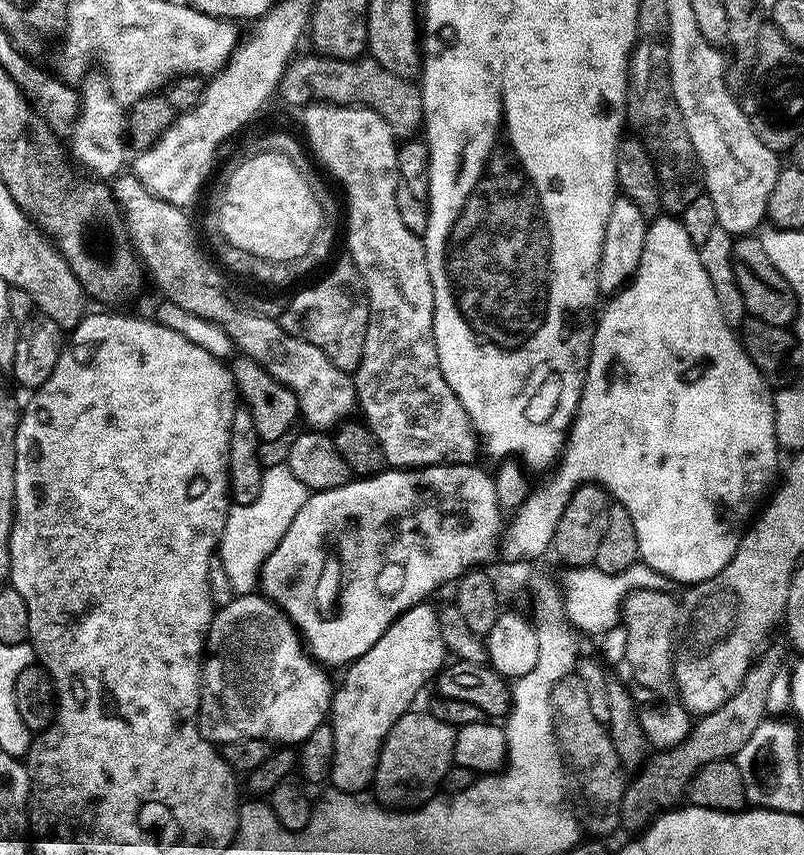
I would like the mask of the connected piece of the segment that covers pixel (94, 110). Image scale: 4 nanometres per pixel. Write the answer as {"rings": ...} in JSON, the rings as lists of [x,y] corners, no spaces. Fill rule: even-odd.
{"rings":[[[92,70],[87,73],[87,75],[84,76],[82,80],[82,86],[84,86],[84,92],[83,88],[82,91],[79,93],[78,96],[78,115],[74,121],[74,127],[71,129],[72,132],[72,148],[70,144],[70,152],[73,157],[74,155],[77,156],[78,159],[81,160],[82,163],[85,164],[86,167],[89,168],[90,171],[92,172],[97,172],[98,175],[100,176],[109,176],[109,178],[115,177],[117,173],[121,171],[124,167],[124,138],[126,139],[126,112],[125,109],[121,107],[121,104],[116,98],[116,93],[114,91],[113,85],[109,83],[109,81],[106,79],[106,76],[103,71],[100,70]]]}

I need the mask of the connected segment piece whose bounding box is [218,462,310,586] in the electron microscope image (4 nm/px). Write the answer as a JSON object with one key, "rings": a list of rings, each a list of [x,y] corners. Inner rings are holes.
{"rings":[[[280,462],[273,468],[263,469],[259,489],[251,497],[253,500],[249,504],[236,504],[233,508],[231,505],[227,509],[222,531],[218,536],[218,548],[225,572],[233,585],[248,584],[261,575],[268,555],[276,549],[278,542],[282,542],[282,534],[290,530],[294,514],[308,500],[309,495],[308,487],[288,469],[287,463]]]}

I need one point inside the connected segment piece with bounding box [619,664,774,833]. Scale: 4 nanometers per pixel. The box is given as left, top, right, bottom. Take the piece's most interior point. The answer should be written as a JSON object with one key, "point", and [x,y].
{"point":[717,735]}

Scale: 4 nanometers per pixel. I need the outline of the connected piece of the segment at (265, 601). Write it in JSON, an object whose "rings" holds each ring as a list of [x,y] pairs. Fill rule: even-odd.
{"rings":[[[238,596],[227,601],[228,612],[216,610],[208,625],[206,650],[209,656],[202,664],[204,691],[197,709],[200,733],[217,746],[246,738],[268,737],[280,741],[280,744],[303,743],[326,720],[330,684],[328,688],[328,676],[323,672],[325,669],[308,654],[295,625],[267,596]]]}

